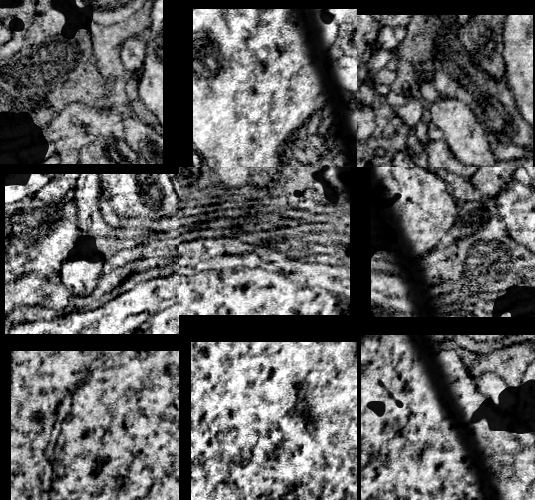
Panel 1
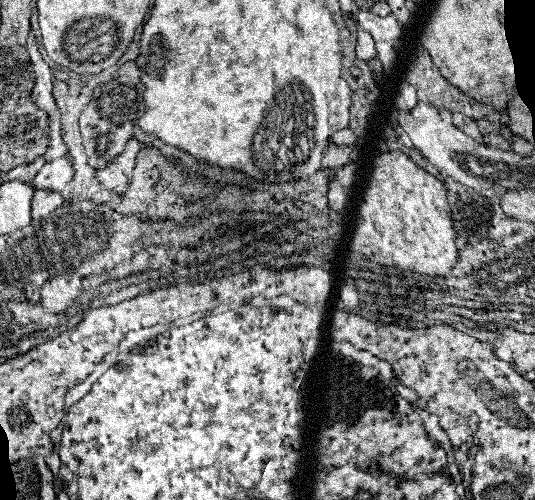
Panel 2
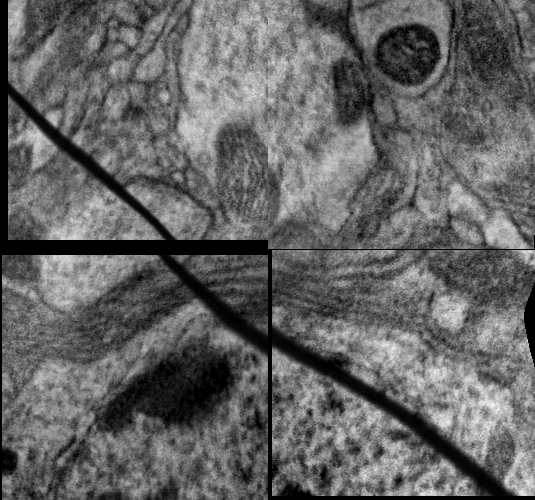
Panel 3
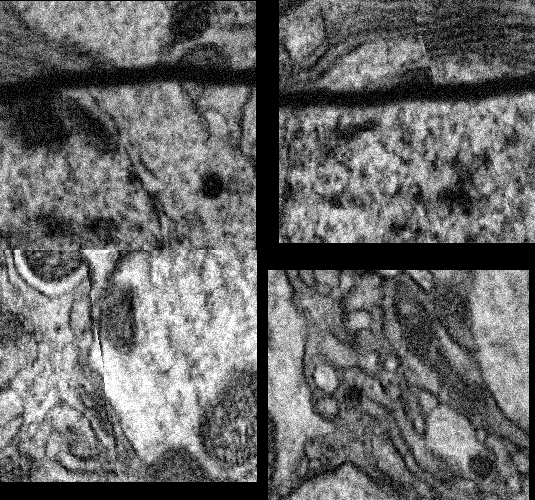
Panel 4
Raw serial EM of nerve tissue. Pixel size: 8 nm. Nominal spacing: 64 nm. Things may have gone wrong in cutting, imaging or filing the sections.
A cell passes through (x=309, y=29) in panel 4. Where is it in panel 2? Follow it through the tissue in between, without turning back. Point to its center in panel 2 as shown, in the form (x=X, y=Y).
(x=58, y=295)

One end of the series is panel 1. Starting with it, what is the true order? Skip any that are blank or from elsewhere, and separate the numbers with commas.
1, 4, 3, 2

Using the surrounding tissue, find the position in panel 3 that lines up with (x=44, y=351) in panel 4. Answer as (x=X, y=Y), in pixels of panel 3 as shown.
(x=426, y=154)

